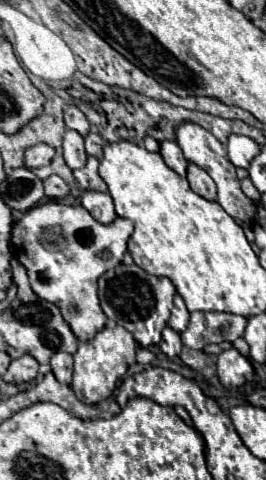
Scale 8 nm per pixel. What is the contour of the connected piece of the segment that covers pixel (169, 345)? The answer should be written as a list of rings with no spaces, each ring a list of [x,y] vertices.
[[[171,327],[163,329],[163,339],[159,343],[161,351],[170,359],[178,357],[181,353],[181,337],[179,333],[175,333]]]

